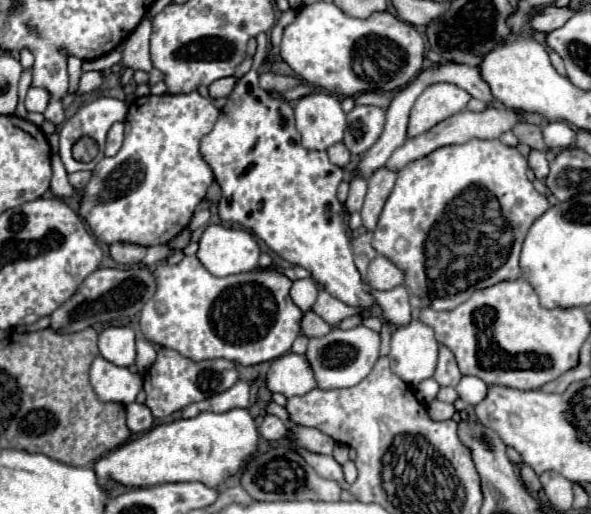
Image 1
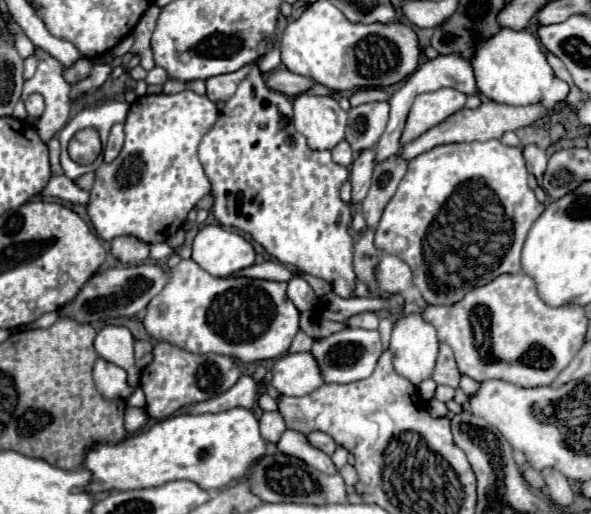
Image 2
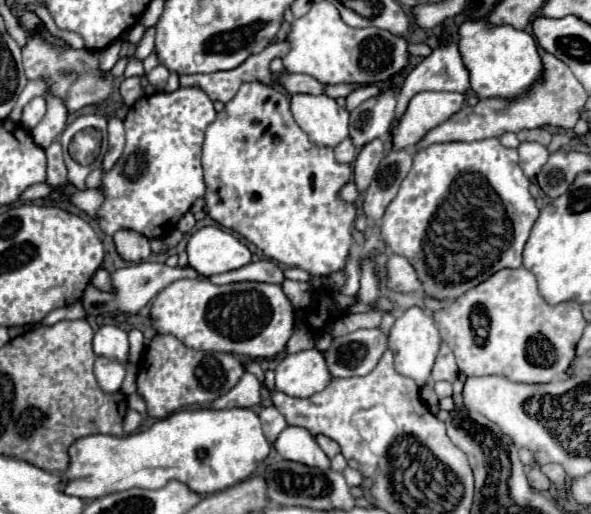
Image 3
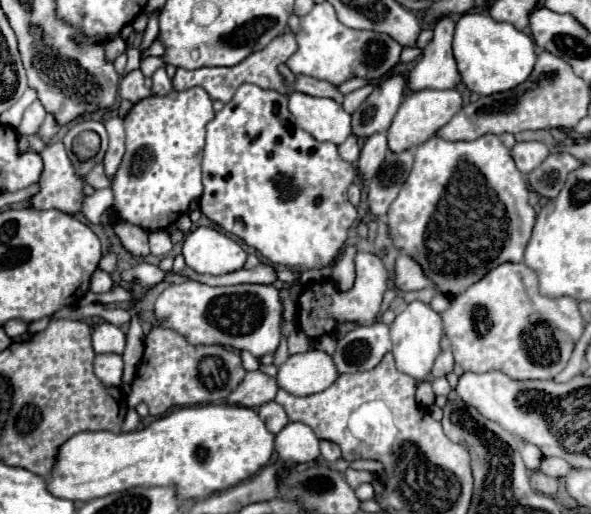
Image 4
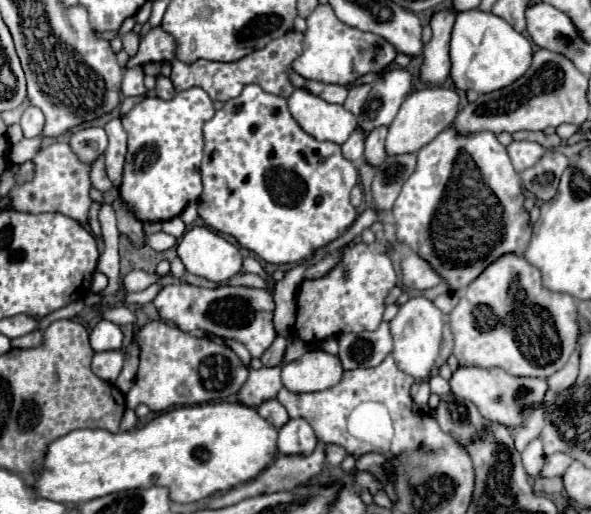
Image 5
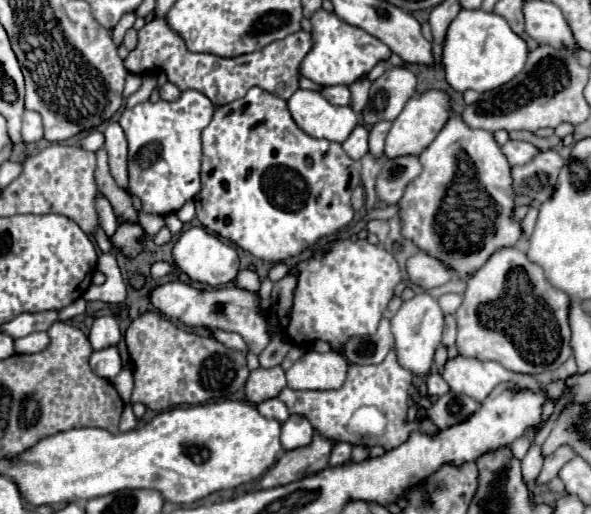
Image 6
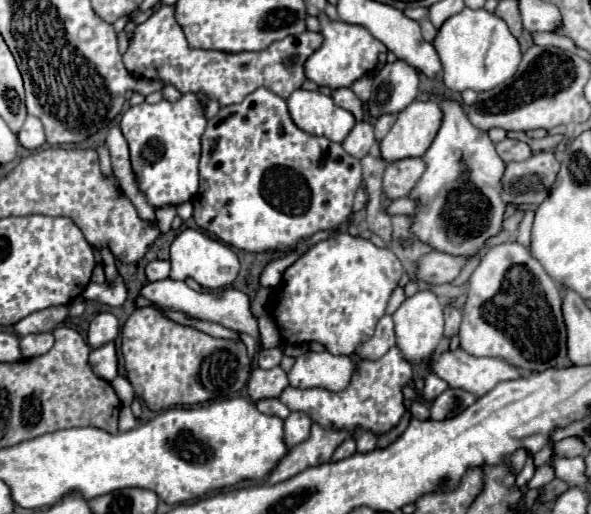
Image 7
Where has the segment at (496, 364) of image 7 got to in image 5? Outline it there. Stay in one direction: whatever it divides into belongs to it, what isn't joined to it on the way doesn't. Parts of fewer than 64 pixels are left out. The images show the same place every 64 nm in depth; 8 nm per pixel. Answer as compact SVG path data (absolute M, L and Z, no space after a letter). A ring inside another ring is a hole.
M458 366L452 372L450 388L456 396L472 400L480 414L492 422L500 422L506 426L520 426L522 418L518 412L518 406L522 402L532 402L532 406L538 406L546 392L546 380L542 378L520 378L504 372L502 368L472 368L472 366Z

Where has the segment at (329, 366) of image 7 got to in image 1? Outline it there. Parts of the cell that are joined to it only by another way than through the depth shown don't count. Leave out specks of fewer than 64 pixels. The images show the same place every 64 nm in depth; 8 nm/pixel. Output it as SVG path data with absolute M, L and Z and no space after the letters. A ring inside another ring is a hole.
M286 352L270 364L266 386L270 392L280 392L286 398L302 396L316 388L316 376L312 376L312 368L308 368L306 356Z

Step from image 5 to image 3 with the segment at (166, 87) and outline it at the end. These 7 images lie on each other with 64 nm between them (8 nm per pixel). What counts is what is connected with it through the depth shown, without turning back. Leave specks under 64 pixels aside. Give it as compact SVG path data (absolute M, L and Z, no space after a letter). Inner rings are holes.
M156 66L152 72L148 72L148 80L152 86L156 86L158 92L164 92L166 88L166 80L168 80L168 68L164 66Z

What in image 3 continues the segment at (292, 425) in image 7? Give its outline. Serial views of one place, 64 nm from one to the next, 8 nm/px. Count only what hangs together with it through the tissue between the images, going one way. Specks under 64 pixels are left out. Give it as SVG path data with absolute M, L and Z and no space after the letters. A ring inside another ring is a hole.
M288 426L280 434L280 438L276 438L274 448L276 448L276 452L280 452L280 456L284 460L308 464L308 466L314 466L320 470L330 468L330 460L326 458L326 454L316 444L316 438L306 428Z

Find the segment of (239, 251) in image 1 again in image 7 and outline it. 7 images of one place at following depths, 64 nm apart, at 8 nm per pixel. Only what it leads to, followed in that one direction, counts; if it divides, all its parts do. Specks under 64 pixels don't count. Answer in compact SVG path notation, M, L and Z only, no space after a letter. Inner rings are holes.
M192 228L178 234L178 238L172 242L170 264L172 264L172 270L170 270L169 278L172 280L192 278L206 290L218 290L218 288L230 286L236 280L238 270L240 270L236 254L226 244L202 234L200 230L192 230Z

